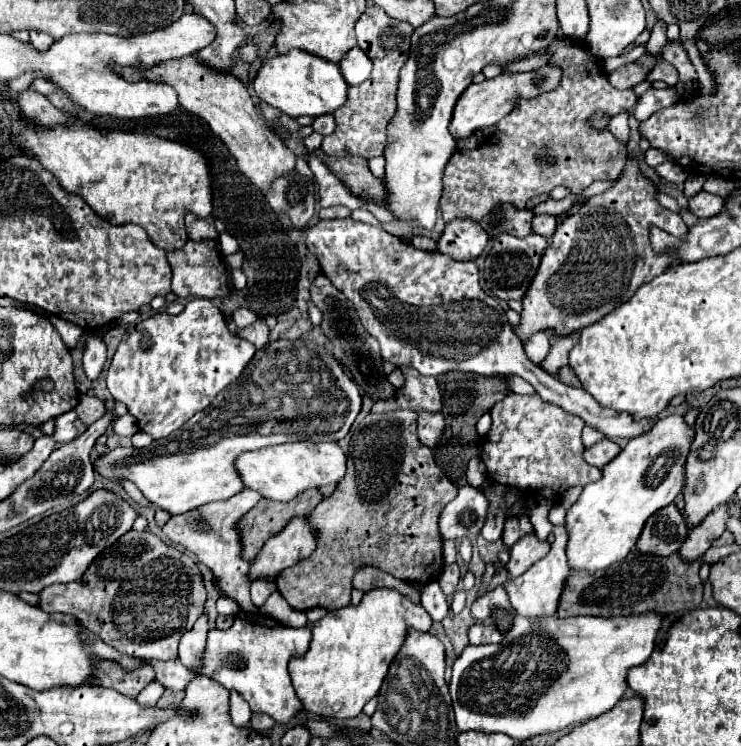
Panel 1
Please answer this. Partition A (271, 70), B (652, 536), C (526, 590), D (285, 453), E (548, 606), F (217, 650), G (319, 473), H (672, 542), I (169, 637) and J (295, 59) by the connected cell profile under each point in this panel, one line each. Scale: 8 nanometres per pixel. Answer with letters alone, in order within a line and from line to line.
A J
B H
C E
D G
F
I

